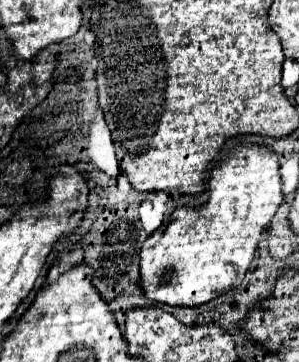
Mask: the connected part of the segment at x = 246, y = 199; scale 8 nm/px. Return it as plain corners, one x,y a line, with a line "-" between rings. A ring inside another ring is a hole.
249,143
249,145
233,147
211,169
207,189
209,189
209,201
205,205
177,207
169,215
169,219
163,223
163,227
159,227
159,231
147,237
147,241
143,243
139,251
141,287
145,295
155,303
195,307
195,305
207,303
223,295
231,287
241,285
253,261
261,231
265,229
265,225
269,225
271,217
275,215
277,207
283,201
281,177
279,177
279,157
267,145

